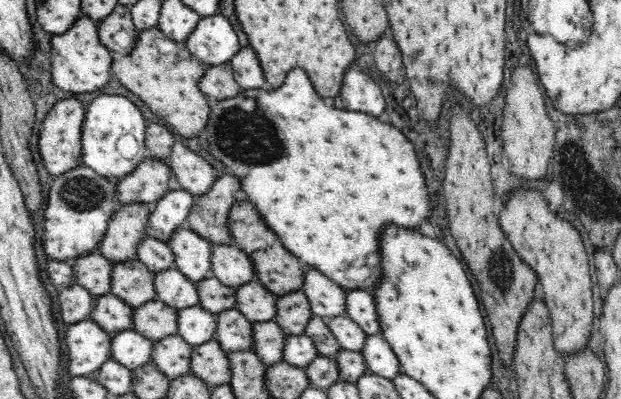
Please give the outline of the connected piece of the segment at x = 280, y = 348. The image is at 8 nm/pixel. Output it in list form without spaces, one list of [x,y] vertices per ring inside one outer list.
[[[276,321],[252,323],[254,353],[266,366],[284,361],[284,342],[286,334]]]

